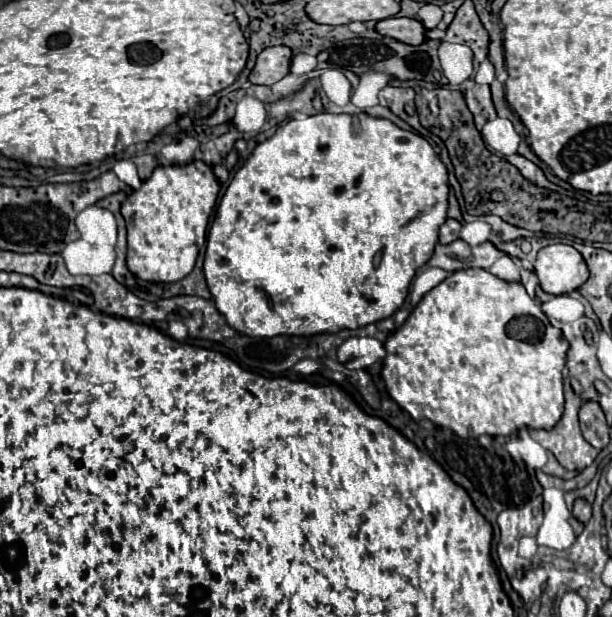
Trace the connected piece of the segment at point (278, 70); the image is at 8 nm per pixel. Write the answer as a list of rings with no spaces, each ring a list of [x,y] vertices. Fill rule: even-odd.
[[[286,45],[266,47],[256,61],[256,67],[250,73],[250,83],[254,85],[274,85],[290,71],[292,51]]]

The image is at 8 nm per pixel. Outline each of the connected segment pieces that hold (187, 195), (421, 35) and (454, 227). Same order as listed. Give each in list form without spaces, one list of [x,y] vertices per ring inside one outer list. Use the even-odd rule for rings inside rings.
[[[192,161],[184,167],[156,167],[152,177],[122,205],[122,217],[128,229],[128,269],[150,283],[184,279],[194,269],[200,245],[206,243],[208,219],[216,207],[218,193],[218,179],[204,161]]]
[[[390,17],[390,19],[378,21],[376,31],[396,41],[402,41],[406,45],[422,45],[422,41],[426,41],[426,27],[418,19]]]
[[[448,219],[442,227],[440,227],[440,243],[452,243],[460,237],[460,223],[456,219]]]

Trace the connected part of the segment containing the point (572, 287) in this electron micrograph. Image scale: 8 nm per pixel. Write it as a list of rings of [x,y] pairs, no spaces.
[[[564,243],[548,245],[538,251],[534,271],[540,287],[550,295],[564,295],[578,291],[588,279],[588,267],[582,255]]]

